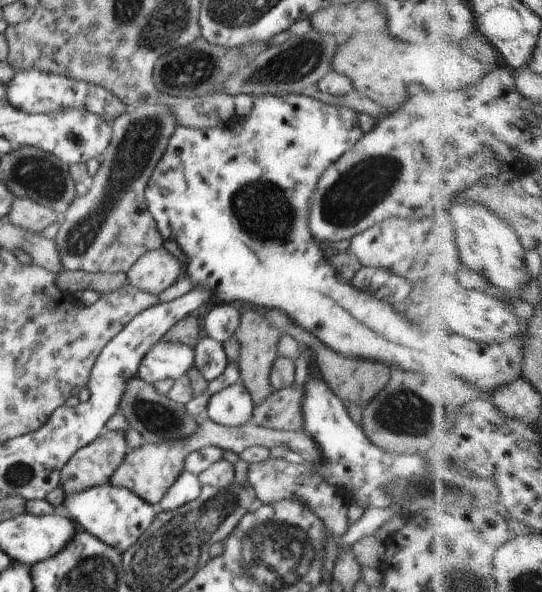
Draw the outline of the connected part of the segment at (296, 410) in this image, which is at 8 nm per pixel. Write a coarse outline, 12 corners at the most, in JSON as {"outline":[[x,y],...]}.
{"outline":[[304,386],[276,389],[251,420],[273,430],[304,428]]}

